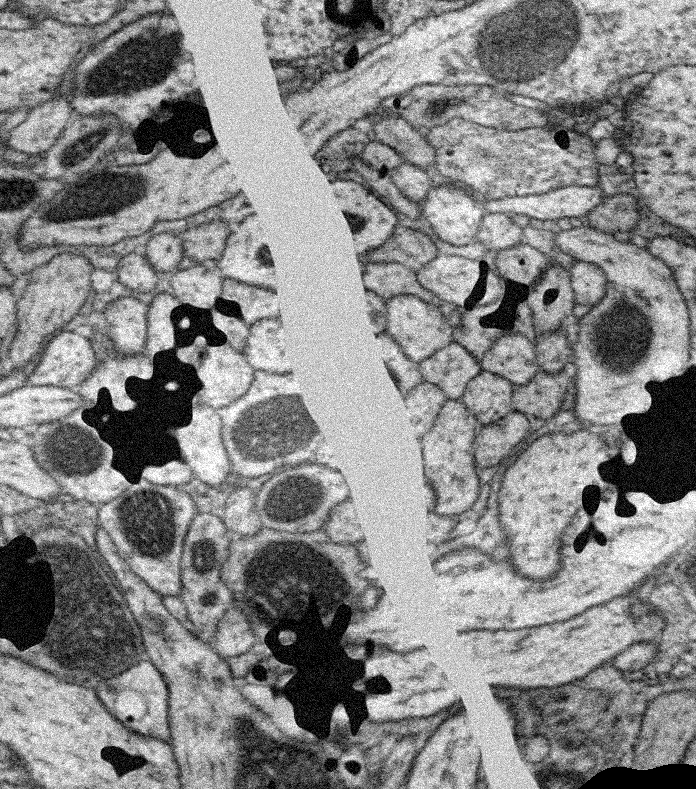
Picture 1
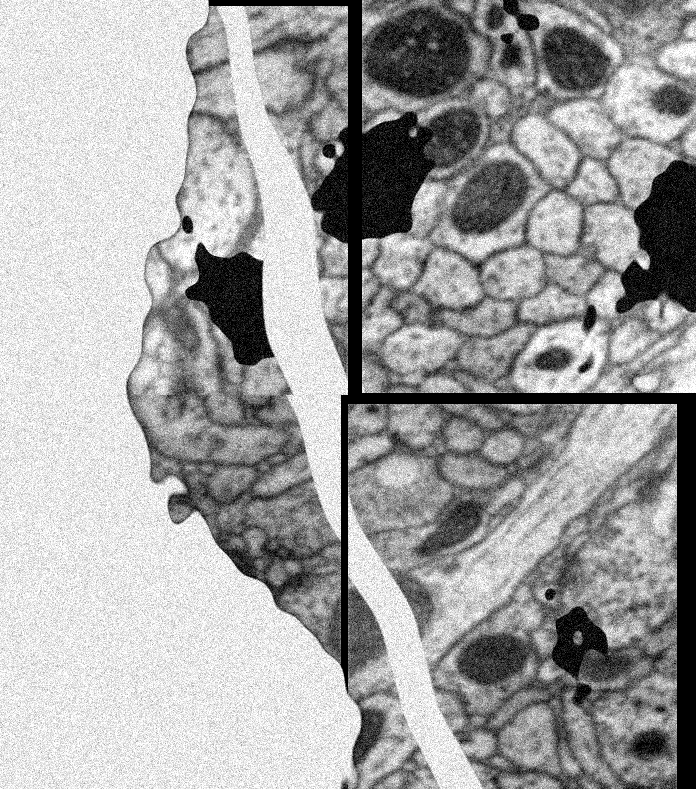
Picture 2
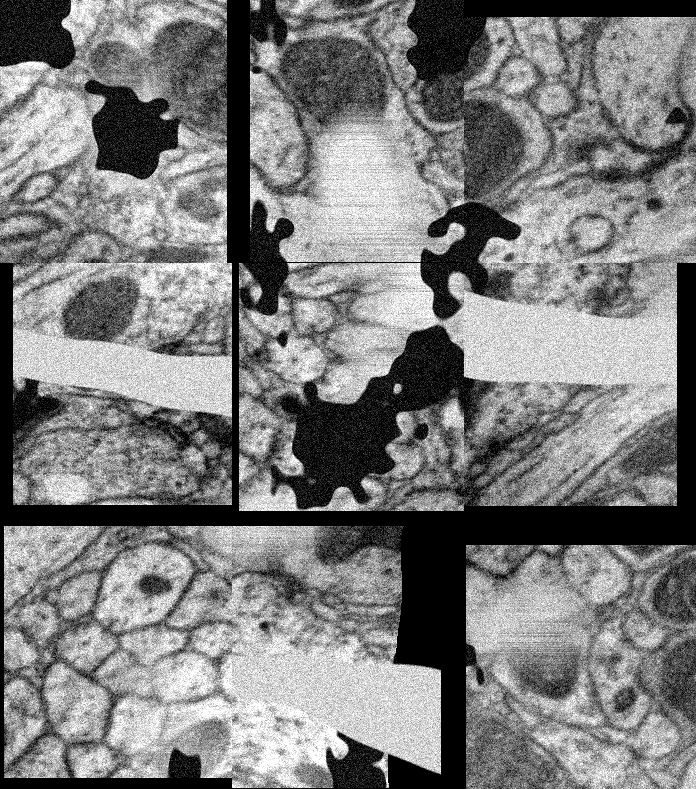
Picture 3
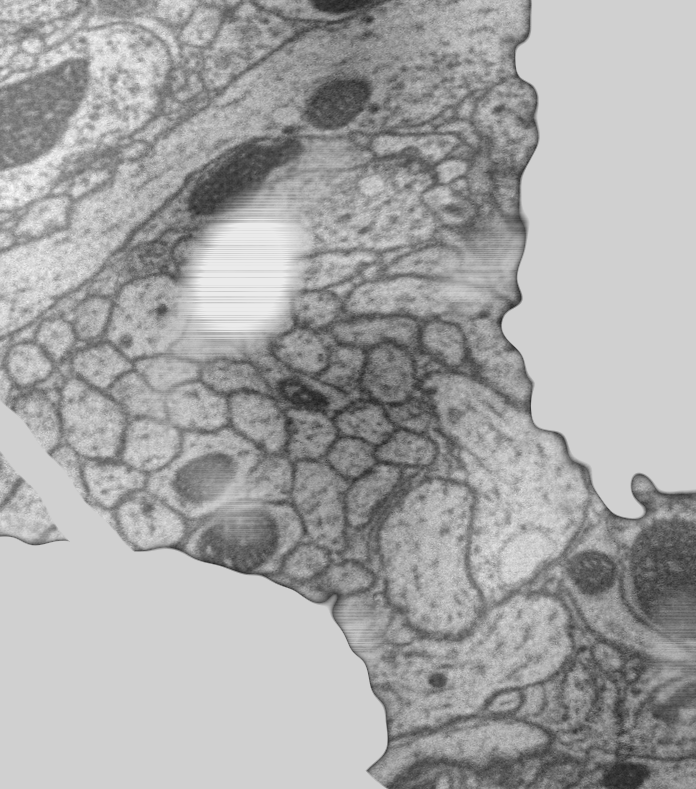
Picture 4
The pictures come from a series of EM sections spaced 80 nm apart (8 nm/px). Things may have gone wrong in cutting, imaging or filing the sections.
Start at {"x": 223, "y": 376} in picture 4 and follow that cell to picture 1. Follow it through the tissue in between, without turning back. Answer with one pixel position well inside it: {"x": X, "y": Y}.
{"x": 388, "y": 280}

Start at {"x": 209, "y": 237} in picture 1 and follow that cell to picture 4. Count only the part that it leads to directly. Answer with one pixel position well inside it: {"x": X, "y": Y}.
{"x": 91, "y": 318}

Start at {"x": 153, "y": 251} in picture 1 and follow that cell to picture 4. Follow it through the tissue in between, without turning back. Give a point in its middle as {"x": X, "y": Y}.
{"x": 58, "y": 337}

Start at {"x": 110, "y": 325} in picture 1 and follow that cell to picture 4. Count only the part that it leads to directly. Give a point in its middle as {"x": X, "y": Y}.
{"x": 38, "y": 423}

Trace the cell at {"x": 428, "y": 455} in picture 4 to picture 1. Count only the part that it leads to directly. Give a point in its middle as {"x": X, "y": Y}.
{"x": 543, "y": 397}

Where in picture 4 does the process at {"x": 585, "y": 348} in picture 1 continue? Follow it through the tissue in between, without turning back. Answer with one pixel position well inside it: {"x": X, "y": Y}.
{"x": 501, "y": 348}

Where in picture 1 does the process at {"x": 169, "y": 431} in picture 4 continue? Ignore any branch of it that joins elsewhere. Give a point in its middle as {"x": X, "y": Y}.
{"x": 225, "y": 373}

